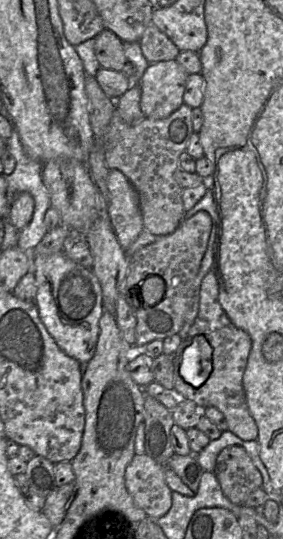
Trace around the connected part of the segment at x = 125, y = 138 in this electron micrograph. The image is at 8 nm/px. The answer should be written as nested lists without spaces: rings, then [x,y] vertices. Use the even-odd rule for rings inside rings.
[[[182,104],[170,116],[164,119],[144,118],[137,125],[128,125],[115,112],[111,118],[107,132],[102,137],[102,150],[105,164],[109,170],[120,171],[133,186],[138,195],[139,206],[142,214],[143,227],[155,236],[166,236],[176,230],[184,218],[185,210],[182,201],[182,190],[174,179],[178,169],[179,156],[186,151],[191,135],[192,108]]]

